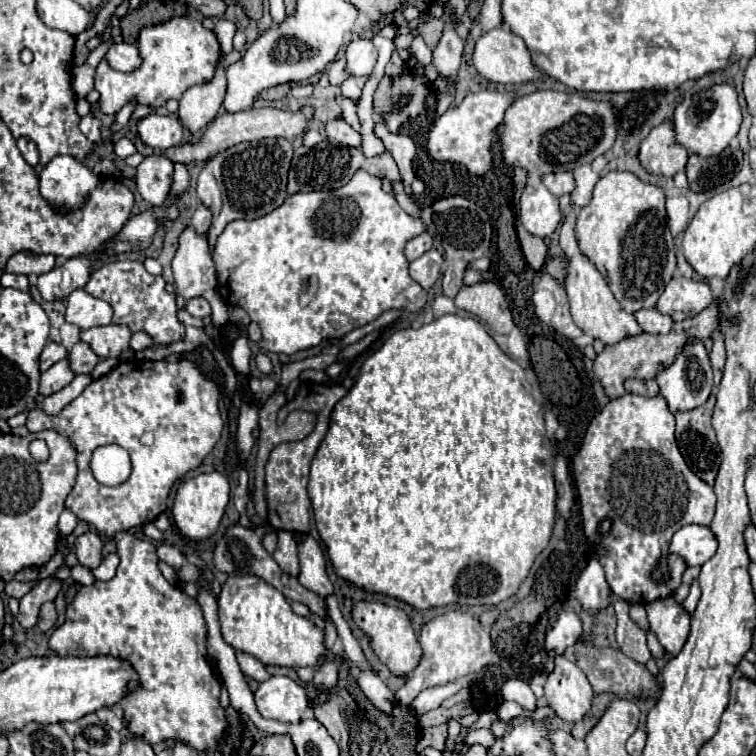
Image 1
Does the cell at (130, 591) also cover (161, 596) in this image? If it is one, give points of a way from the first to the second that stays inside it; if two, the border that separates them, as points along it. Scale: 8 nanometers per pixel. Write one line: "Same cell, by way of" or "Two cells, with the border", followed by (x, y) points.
Same cell, by way of (146, 597)

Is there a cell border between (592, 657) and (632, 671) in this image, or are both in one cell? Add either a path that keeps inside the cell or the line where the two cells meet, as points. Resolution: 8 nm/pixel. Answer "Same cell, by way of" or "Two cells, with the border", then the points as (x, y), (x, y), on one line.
Same cell, by way of (614, 665)

